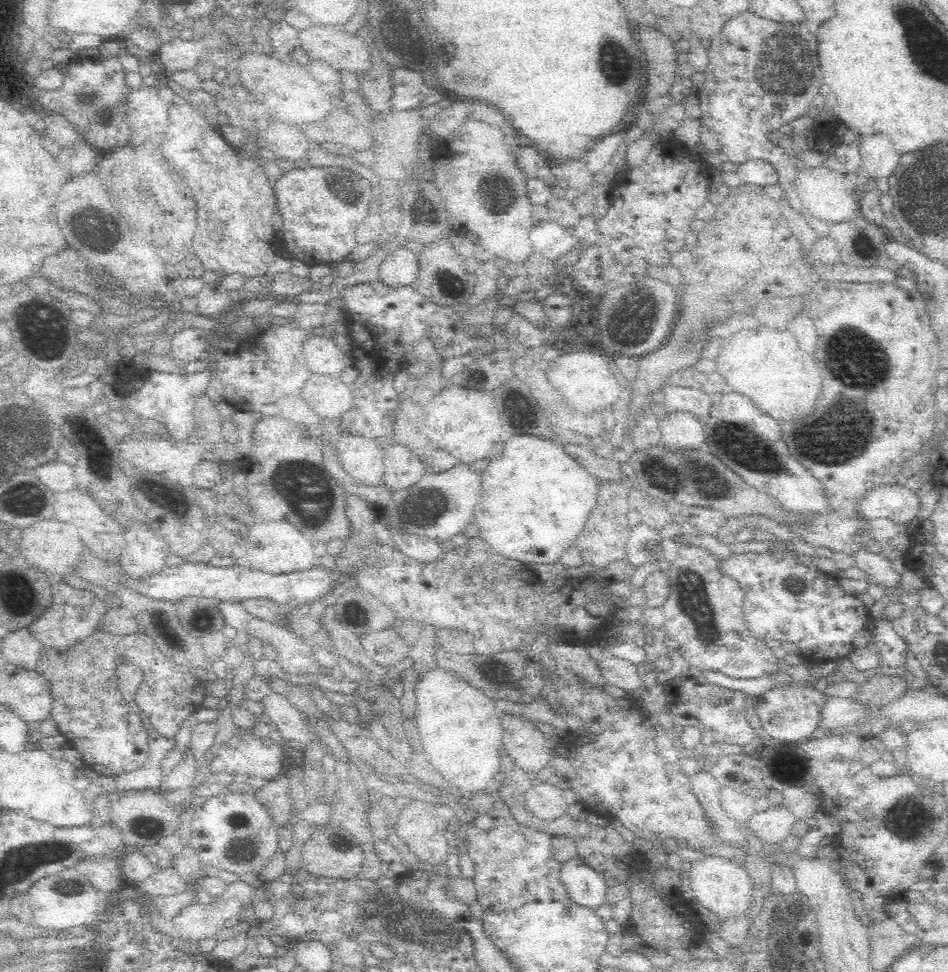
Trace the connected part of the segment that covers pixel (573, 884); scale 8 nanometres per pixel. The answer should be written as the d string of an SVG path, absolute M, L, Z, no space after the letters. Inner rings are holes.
M570 860L559 870L560 880L562 887L568 892L570 902L596 910L602 904L606 904L606 885L600 875L594 870L588 870L588 864L590 863L580 866L580 862Z

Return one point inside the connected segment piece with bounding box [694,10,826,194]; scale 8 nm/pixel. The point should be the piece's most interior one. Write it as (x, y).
(754, 72)

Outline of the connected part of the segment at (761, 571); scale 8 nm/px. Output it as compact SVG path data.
M788 552L774 554L736 554L722 560L720 570L738 582L744 591L745 599L741 608L743 618L752 639L758 644L769 644L771 640L782 643L782 653L804 658L804 662L824 662L848 657L859 643L855 634L869 629L875 632L874 618L869 608L858 599L857 585L846 584L834 571L821 564L821 574L808 572L796 564Z

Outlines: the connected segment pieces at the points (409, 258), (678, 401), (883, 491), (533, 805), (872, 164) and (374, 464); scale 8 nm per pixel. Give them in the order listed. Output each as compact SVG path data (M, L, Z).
M402 247L402 250L394 250L386 258L381 258L380 264L377 264L377 272L377 281L388 288L410 286L416 280L416 272L419 272L418 261L414 253Z
M666 388L666 402L662 402L662 406L666 404L668 410L680 410L680 412L690 412L694 418L698 418L700 422L708 418L708 396L702 394L700 390L690 390L690 388Z
M880 486L880 490L872 490L863 498L859 508L866 520L880 518L896 524L906 524L918 516L920 498L916 492L908 492L902 486Z
M532 786L532 794L528 794L528 810L538 820L545 822L556 821L566 814L566 800L560 790L554 786Z
M876 134L876 136L864 137L862 144L857 144L863 168L870 178L886 178L882 184L888 182L894 176L894 170L898 168L898 154L890 143L888 136Z
M342 436L338 440L338 450L340 450L340 464L362 486L384 484L382 448L374 440L358 436Z

